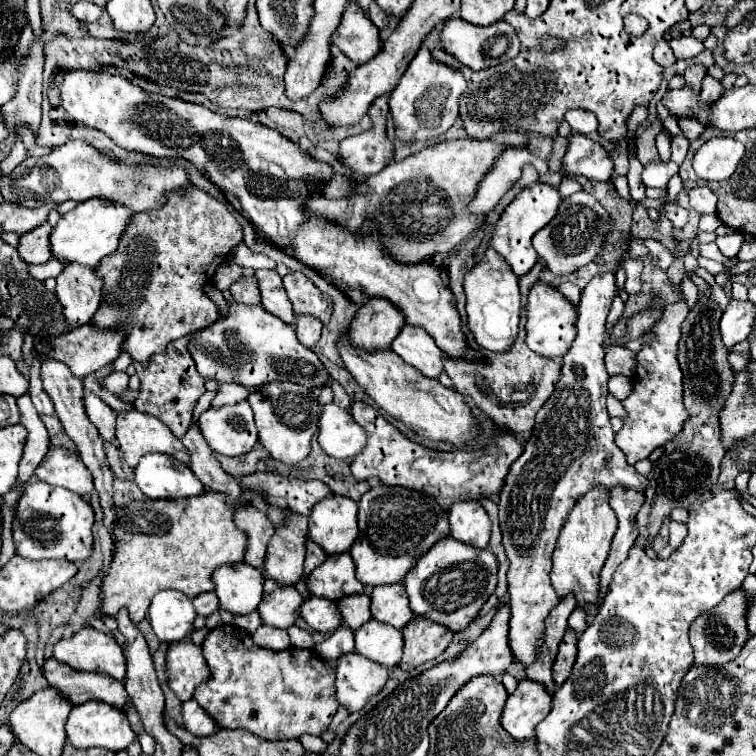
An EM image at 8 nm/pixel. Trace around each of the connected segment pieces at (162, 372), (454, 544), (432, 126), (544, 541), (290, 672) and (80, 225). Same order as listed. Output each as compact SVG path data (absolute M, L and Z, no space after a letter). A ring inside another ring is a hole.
M188 337L176 339L176 341L168 343L166 353L154 355L150 359L148 367L134 363L140 383L142 383L138 399L134 401L134 407L164 421L176 437L182 437L188 431L188 427L192 425L194 405L200 399L200 395L204 395L204 391L206 391L204 379L196 373L196 367L192 365L192 357L188 357L186 345L188 345Z
M448 535L424 553L424 557L420 557L420 561L408 571L404 587L410 599L410 609L416 615L450 627L452 631L462 631L494 593L496 571L498 559L490 549L476 549Z
M422 45L396 89L390 93L390 113L396 125L396 137L404 143L436 139L444 135L458 119L458 97L466 89L460 71L432 59L430 49Z
M614 273L594 277L582 291L576 323L578 335L570 351L562 357L562 377L554 393L536 413L532 435L522 455L510 465L504 489L500 491L502 543L510 561L510 649L524 665L536 659L536 649L544 635L544 619L560 603L550 583L552 551L578 497L594 487L610 489L612 485L632 485L632 489L644 489L648 485L648 479L626 463L624 453L614 443L614 431L606 413L606 381L610 375L604 365L606 351L602 343L608 339L604 323L614 295Z
M222 625L212 629L204 643L202 643L204 659L212 671L210 679L196 687L194 699L206 709L208 715L226 729L248 729L256 733L260 739L298 739L304 733L320 735L330 725L338 701L334 691L334 669L326 667L326 663L312 651L312 649L284 649L272 651L254 645L252 637L236 627L236 625Z
M88 199L84 203L78 203L72 211L62 215L60 221L54 225L50 233L50 251L60 261L78 263L84 267L96 267L102 257L116 251L120 233L124 233L124 225L128 225L128 217L132 217L132 211L112 201Z

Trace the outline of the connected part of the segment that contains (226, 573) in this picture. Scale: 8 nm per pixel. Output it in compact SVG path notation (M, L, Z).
M242 561L218 567L214 573L214 585L220 607L232 615L246 615L252 613L262 601L264 577L260 569L248 567Z

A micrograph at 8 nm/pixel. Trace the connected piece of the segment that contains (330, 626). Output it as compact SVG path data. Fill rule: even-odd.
M308 597L302 603L302 617L304 621L314 629L314 631L322 631L322 633L332 633L340 627L342 617L338 611L336 601L328 601L324 597Z

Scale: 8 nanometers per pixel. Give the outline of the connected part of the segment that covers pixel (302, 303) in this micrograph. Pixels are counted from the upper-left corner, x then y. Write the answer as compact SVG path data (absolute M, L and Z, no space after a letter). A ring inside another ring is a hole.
M288 273L282 277L284 289L288 293L288 299L294 305L294 317L302 315L312 315L320 319L324 325L330 321L332 315L332 299L318 291L314 283L304 275L304 273Z

